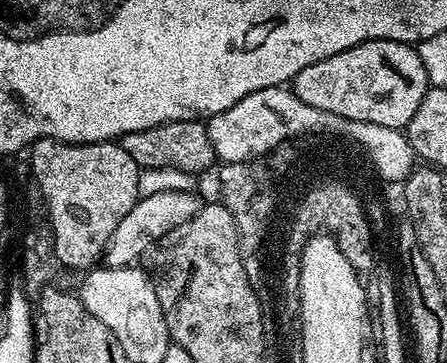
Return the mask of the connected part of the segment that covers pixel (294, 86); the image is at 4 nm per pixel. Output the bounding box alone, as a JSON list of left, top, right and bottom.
[291,39,430,129]

